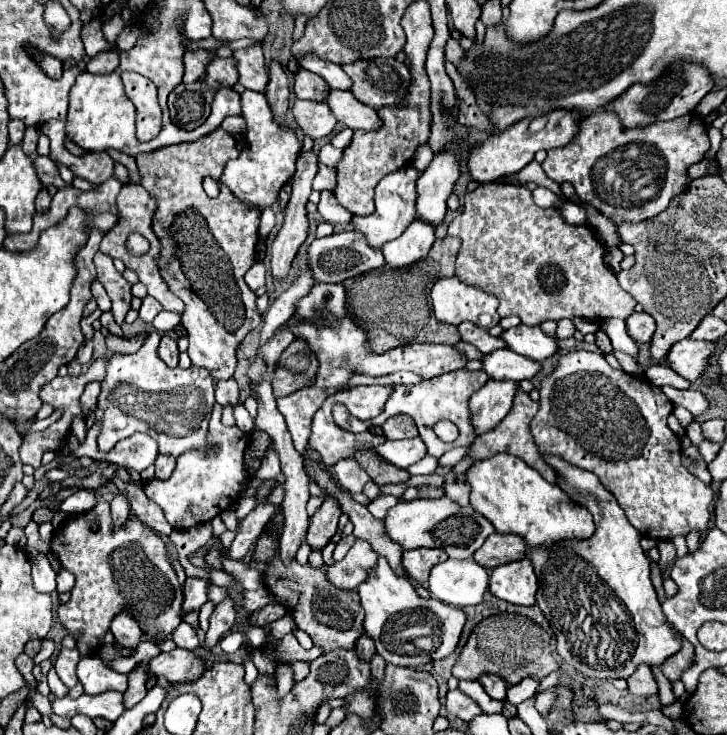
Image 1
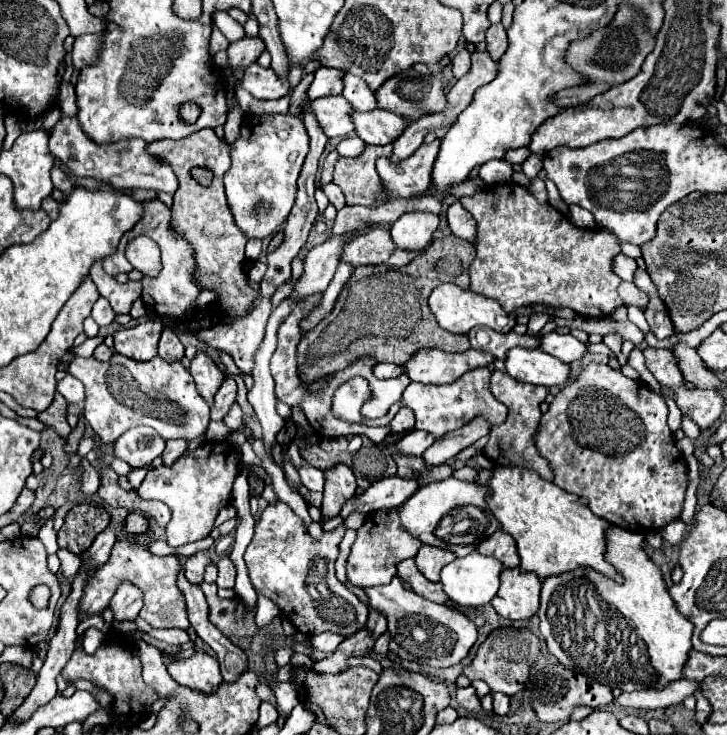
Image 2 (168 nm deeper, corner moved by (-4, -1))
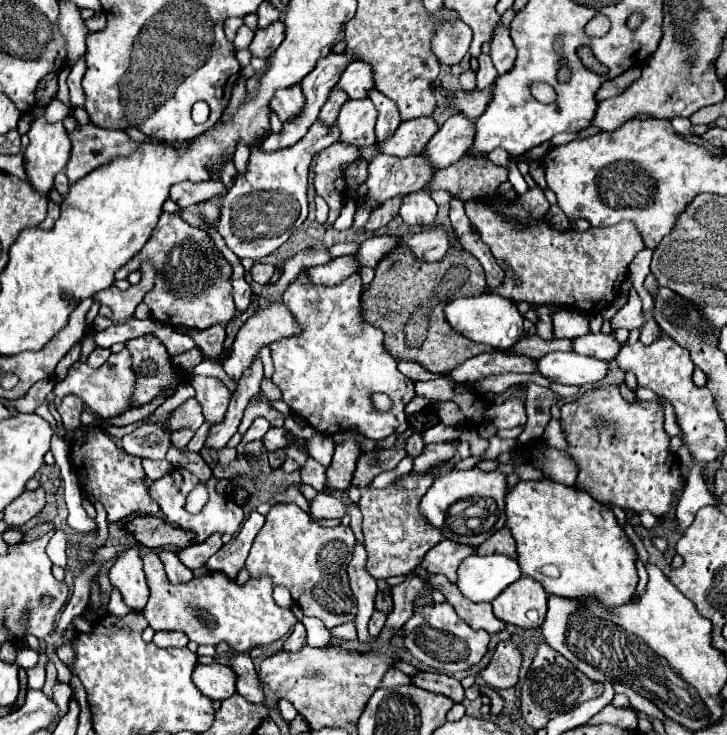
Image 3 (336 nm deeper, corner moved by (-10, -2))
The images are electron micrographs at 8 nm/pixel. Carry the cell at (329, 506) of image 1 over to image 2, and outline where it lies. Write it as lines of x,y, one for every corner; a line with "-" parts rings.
337,465
331,469
325,469
325,489
323,489
323,505
321,513
323,519
331,519
339,515
343,503
355,495
357,483
355,475
347,465

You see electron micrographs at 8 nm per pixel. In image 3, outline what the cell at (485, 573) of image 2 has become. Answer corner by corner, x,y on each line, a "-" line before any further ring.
471,554
459,564
457,586
471,602
493,602
509,584
521,578
517,560
503,554

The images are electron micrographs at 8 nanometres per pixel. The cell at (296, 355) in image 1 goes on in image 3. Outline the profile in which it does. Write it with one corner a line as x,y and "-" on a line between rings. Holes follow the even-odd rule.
451,246
447,250
445,258
439,264
421,264
415,258
397,258
397,256
409,256
409,254
411,252
407,252
405,248
393,248
377,264
373,282
361,294
361,316
367,324
383,330
383,334
385,334
383,346
391,354
391,358
395,362
417,362
433,374
447,374
453,368
457,368
459,364
463,364
467,358
477,356
481,352
489,352
491,350
489,346
477,344
473,340
467,340
465,336
459,336
459,332
449,328
449,324
443,316
443,302
445,300
449,300
453,296
479,296
485,292
485,286
487,286
485,284
485,272
483,272
479,260
475,256
471,256
467,250
455,248
455,246
-
453,278
461,278
459,294
457,294
457,286
453,284

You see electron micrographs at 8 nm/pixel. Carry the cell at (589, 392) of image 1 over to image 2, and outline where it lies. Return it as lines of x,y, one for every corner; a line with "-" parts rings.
587,365
573,383
555,395
549,411
541,417
537,449
551,463
555,473
553,483
567,493
585,497
591,511
613,525
647,535
681,515
687,489
687,465
667,427
667,405
641,381
631,381
609,365

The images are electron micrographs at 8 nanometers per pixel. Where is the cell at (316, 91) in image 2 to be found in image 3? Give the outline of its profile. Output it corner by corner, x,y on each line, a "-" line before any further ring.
351,62
341,74
337,88
343,90
351,98
365,98
367,88
375,88
371,68
363,62

